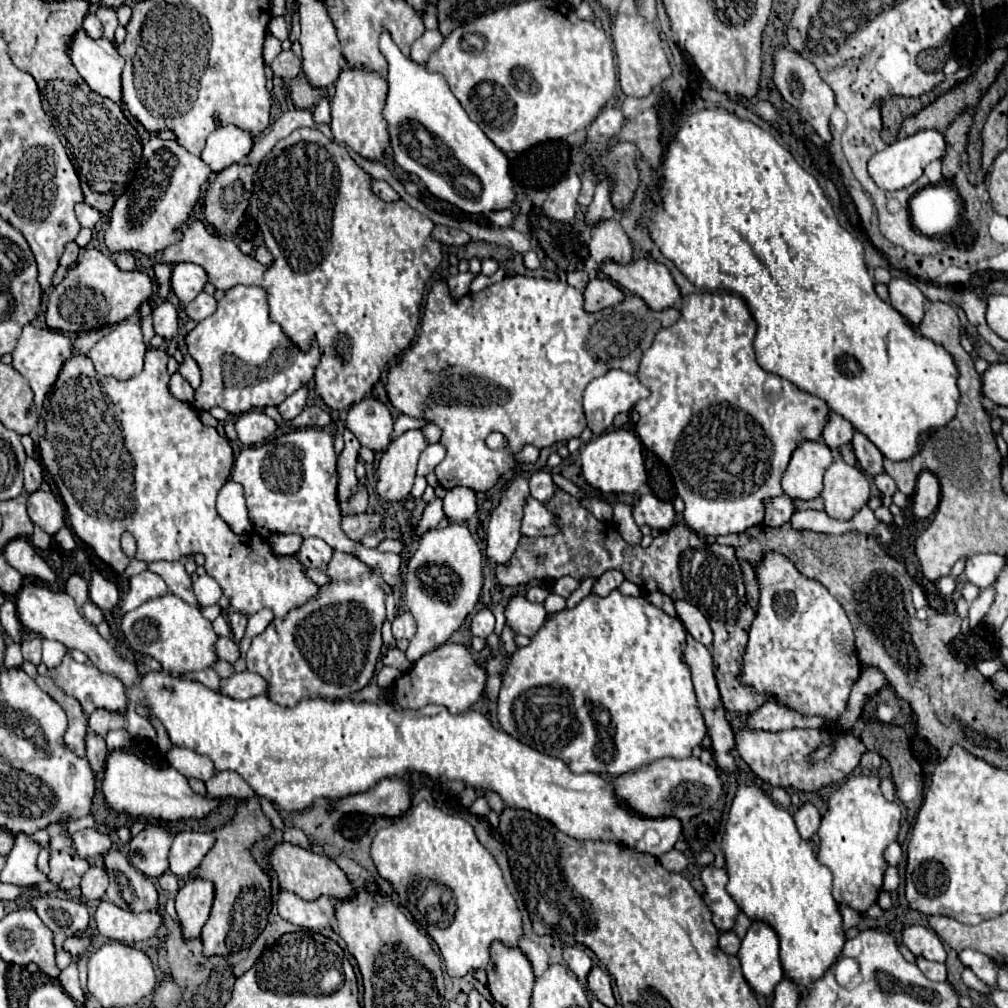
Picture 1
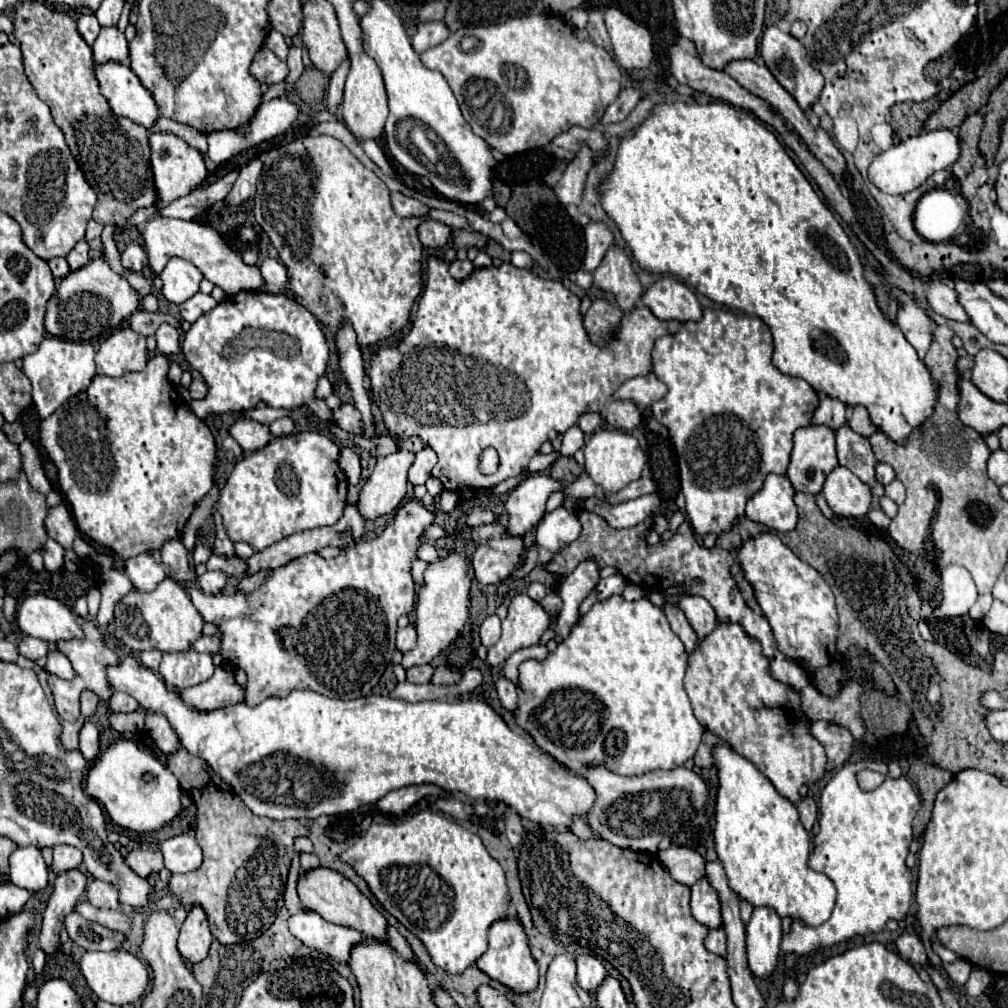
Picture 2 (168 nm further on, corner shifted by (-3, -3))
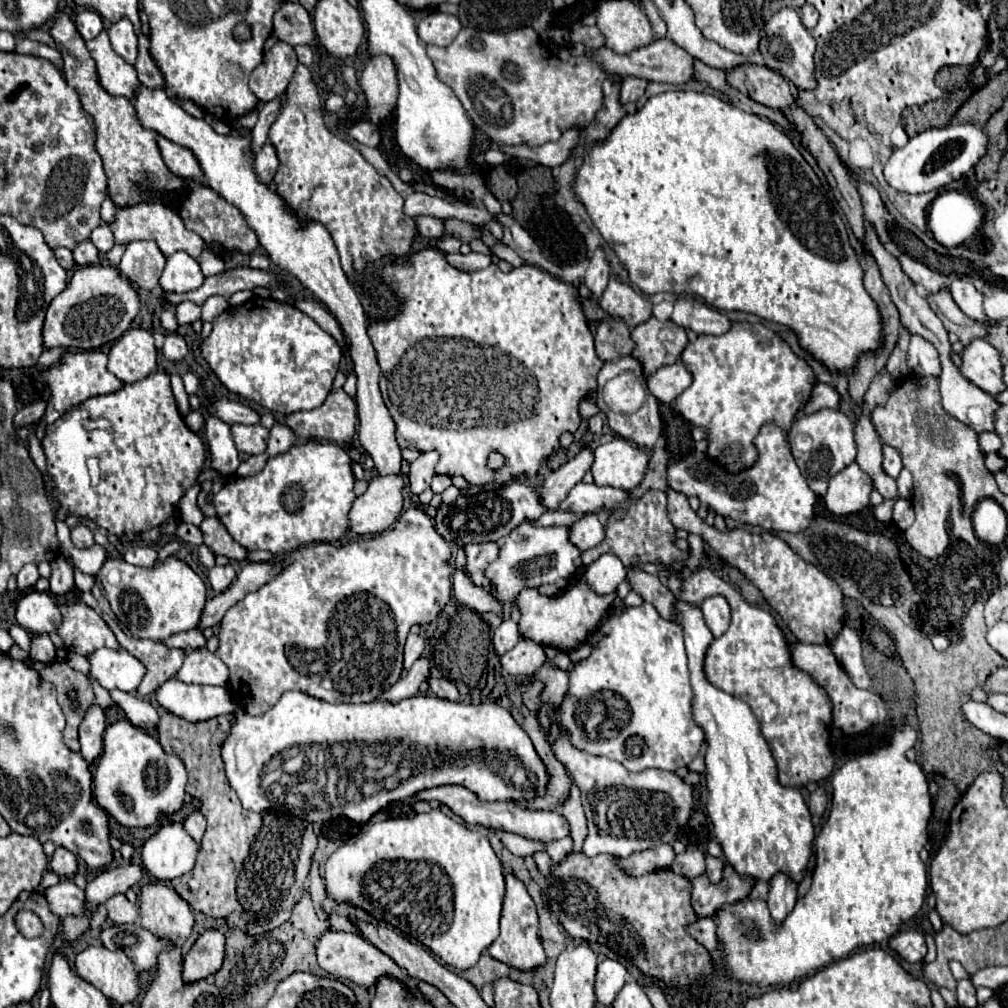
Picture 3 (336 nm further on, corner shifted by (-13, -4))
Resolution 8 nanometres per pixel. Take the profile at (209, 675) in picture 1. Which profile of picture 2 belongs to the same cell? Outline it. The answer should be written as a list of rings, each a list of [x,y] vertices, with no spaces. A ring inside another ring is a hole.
[[[193,649],[179,651],[179,653],[165,653],[159,673],[163,675],[165,683],[177,689],[199,685],[211,679],[215,665],[209,653],[197,653]]]

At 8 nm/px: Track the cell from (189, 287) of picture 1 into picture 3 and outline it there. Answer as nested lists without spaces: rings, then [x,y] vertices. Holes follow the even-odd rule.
[[[175,252],[167,258],[159,286],[163,288],[163,292],[183,294],[199,288],[203,280],[205,276],[199,268],[199,262],[193,260],[187,252]]]

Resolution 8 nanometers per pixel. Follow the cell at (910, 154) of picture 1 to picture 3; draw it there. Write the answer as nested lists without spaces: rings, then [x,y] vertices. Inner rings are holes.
[[[949,124],[945,128],[931,128],[913,136],[903,148],[895,150],[883,168],[883,176],[889,186],[905,194],[923,194],[959,180],[971,170],[979,158],[987,152],[987,136],[983,128],[975,124]]]

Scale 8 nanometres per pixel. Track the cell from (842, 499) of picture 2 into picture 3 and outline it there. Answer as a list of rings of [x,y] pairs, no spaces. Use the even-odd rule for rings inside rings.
[[[853,462],[829,480],[825,504],[833,514],[853,514],[871,506],[871,478]]]

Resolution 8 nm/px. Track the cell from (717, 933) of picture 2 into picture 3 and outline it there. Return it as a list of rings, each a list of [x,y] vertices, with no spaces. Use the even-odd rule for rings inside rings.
[[[699,918],[695,924],[691,924],[687,928],[687,932],[699,944],[703,944],[707,950],[721,948],[721,942],[719,942],[719,936],[717,936],[717,922],[713,918]]]

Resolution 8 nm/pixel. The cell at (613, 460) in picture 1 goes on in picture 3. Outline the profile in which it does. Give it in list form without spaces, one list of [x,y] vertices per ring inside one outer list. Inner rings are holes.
[[[615,436],[607,444],[595,448],[595,460],[591,466],[597,486],[615,486],[631,490],[641,484],[649,464],[645,448]]]

